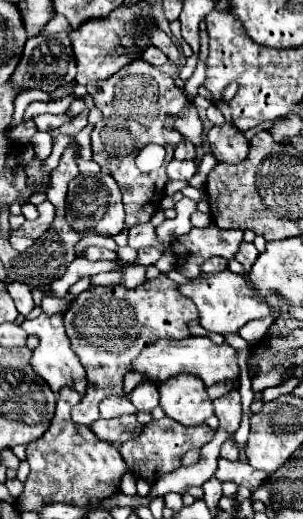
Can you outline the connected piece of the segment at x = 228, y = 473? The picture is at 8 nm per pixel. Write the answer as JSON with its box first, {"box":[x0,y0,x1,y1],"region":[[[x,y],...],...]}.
{"box":[216,460,270,492],"region":[[[220,460],[220,462],[218,462],[216,478],[222,480],[222,482],[234,480],[238,486],[246,486],[250,492],[254,492],[254,490],[258,488],[258,484],[262,484],[264,480],[270,478],[270,474],[258,472],[258,470],[254,470],[250,464],[240,464],[240,462]]]}

